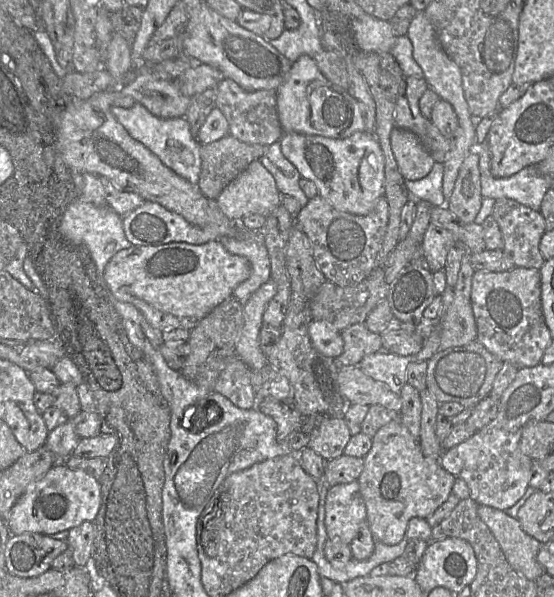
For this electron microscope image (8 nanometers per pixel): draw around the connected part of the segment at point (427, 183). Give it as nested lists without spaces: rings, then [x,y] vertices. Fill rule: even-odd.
[[[435,162],[429,174],[419,180],[405,180],[405,186],[410,193],[410,198],[425,200],[434,207],[441,207],[445,203],[442,192],[444,165]]]

